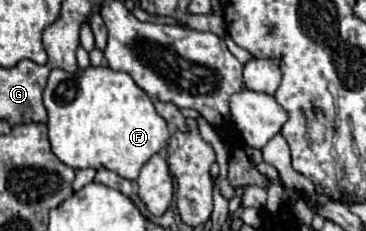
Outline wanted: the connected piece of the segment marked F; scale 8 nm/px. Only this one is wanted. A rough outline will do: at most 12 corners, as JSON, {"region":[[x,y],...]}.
{"region":[[54,69],[54,155],[134,181],[170,139],[128,73]]}

